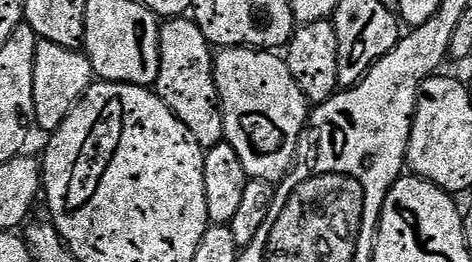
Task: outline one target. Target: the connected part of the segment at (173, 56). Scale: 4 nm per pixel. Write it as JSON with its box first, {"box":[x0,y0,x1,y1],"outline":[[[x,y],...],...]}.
{"box":[156,17,225,149],"outline":[[[179,17],[167,19],[161,24],[158,32],[160,41],[160,73],[156,84],[156,93],[172,109],[172,113],[196,137],[196,141],[203,149],[215,147],[217,143],[225,140],[224,117],[222,116],[222,104],[218,102],[218,90],[214,84],[214,56],[212,44],[206,40],[204,33],[194,24],[193,18]]]}

